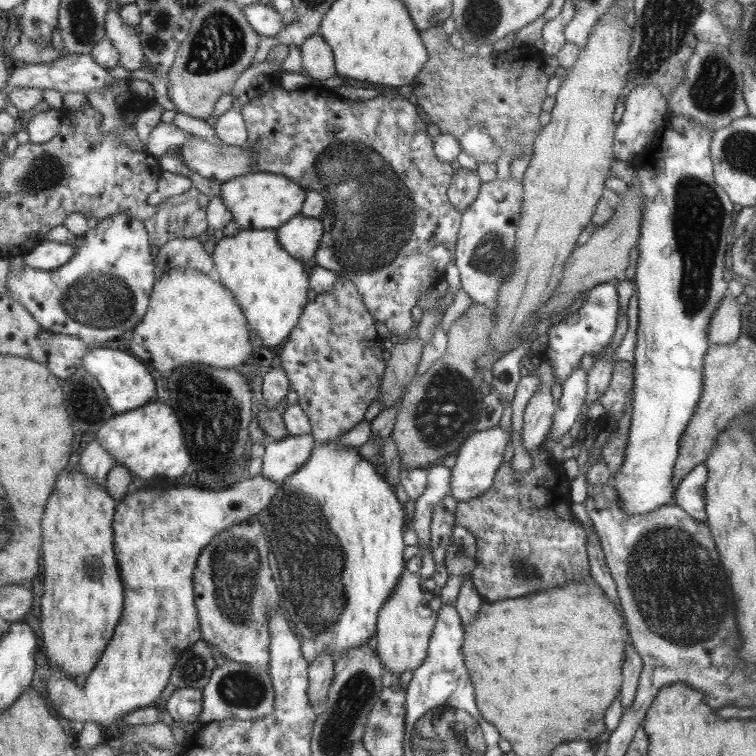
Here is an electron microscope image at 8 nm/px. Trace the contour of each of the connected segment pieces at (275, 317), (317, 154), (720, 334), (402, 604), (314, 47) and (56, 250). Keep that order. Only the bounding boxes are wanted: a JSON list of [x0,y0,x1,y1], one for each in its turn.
[[211,229,308,352],[242,85,462,339],[707,295,741,346],[376,570,437,676],[299,32,336,81],[23,236,82,271]]

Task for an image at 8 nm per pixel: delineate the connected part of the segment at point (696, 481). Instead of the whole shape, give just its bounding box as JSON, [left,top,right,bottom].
[674,463,708,522]

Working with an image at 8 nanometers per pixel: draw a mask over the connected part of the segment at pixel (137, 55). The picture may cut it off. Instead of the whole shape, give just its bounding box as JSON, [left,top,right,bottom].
[105,5,146,71]

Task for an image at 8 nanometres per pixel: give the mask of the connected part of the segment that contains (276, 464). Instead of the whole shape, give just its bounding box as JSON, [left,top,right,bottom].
[259,432,314,485]

